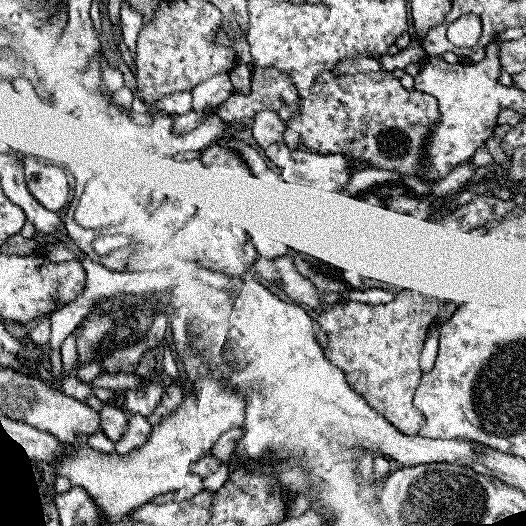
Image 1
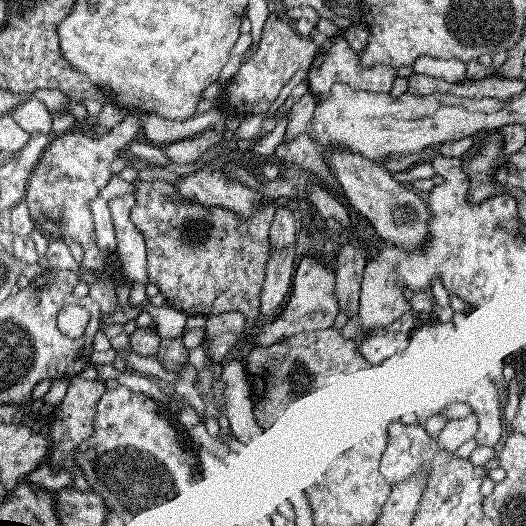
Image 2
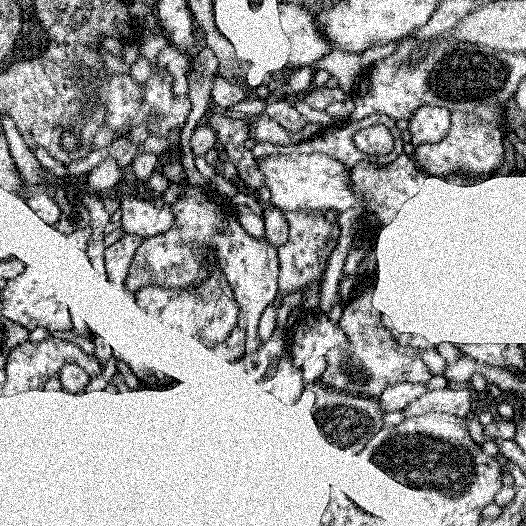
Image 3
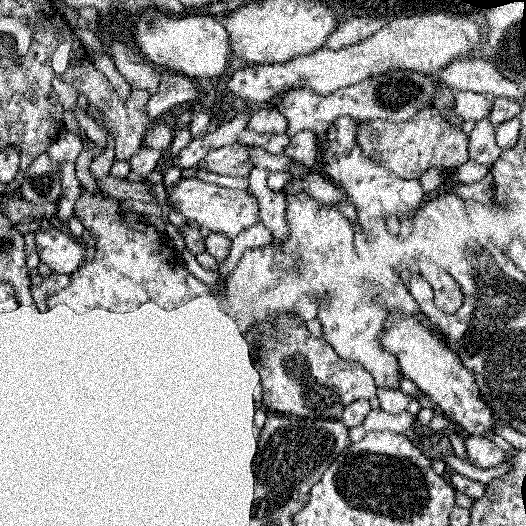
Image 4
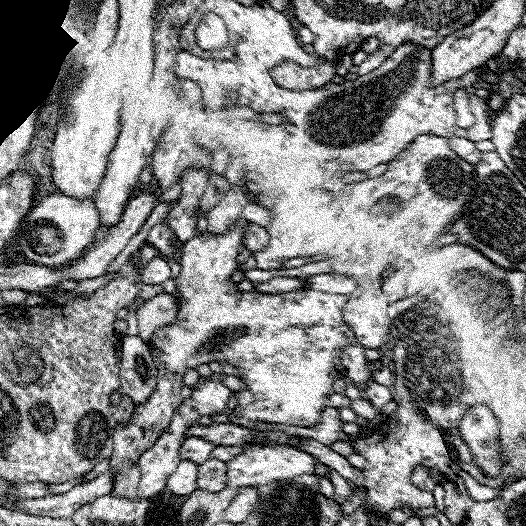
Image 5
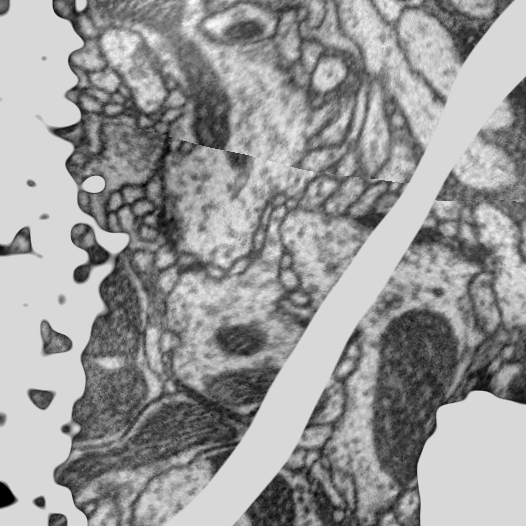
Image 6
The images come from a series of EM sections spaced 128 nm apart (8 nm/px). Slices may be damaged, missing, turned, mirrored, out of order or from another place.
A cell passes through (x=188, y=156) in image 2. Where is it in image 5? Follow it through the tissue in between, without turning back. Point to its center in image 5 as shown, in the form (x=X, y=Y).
(x=157, y=270)

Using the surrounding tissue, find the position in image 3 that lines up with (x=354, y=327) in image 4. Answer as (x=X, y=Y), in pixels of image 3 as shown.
(x=378, y=322)

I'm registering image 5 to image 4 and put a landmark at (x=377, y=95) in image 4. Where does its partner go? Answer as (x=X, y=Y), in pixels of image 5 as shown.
(x=174, y=6)

